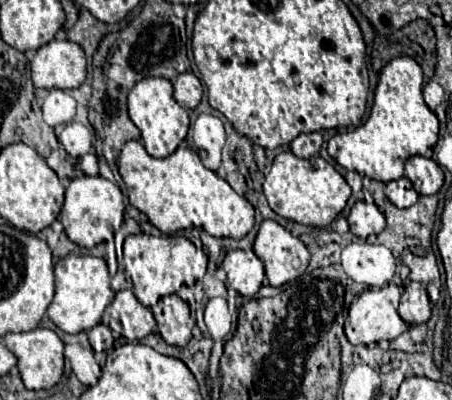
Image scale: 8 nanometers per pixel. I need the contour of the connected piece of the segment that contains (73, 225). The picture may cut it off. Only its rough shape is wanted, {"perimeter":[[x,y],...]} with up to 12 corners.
{"perimeter":[[73,178],[59,220],[81,248],[99,244],[118,269],[114,232],[124,221],[117,184]]}

